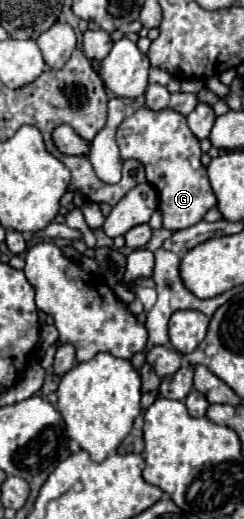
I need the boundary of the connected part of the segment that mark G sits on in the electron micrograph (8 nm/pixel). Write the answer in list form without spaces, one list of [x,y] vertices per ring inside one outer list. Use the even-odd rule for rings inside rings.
[[[147,107],[137,109],[119,125],[117,145],[123,161],[135,159],[145,165],[147,181],[159,193],[159,209],[163,213],[165,229],[177,231],[181,227],[191,227],[201,221],[211,207],[215,207],[217,199],[207,181],[207,171],[201,165],[199,139],[189,131],[187,119],[177,115],[177,111],[149,111]]]

